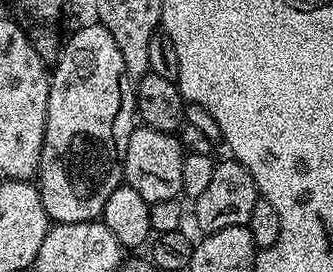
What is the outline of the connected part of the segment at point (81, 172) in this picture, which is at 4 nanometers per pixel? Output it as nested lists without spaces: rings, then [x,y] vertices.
[[[99,22],[85,24],[70,40],[66,39],[56,53],[57,65],[52,65],[49,77],[49,97],[47,98],[47,126],[45,127],[45,145],[41,151],[41,166],[39,169],[39,187],[43,206],[47,210],[50,221],[58,224],[74,224],[75,222],[87,222],[98,219],[101,211],[107,206],[107,198],[111,198],[111,190],[115,190],[125,179],[125,155],[127,154],[127,142],[131,138],[137,116],[137,97],[135,95],[134,81],[129,79],[127,66],[123,66],[123,54],[119,54],[119,46],[115,38],[111,38],[111,30],[107,30]]]

